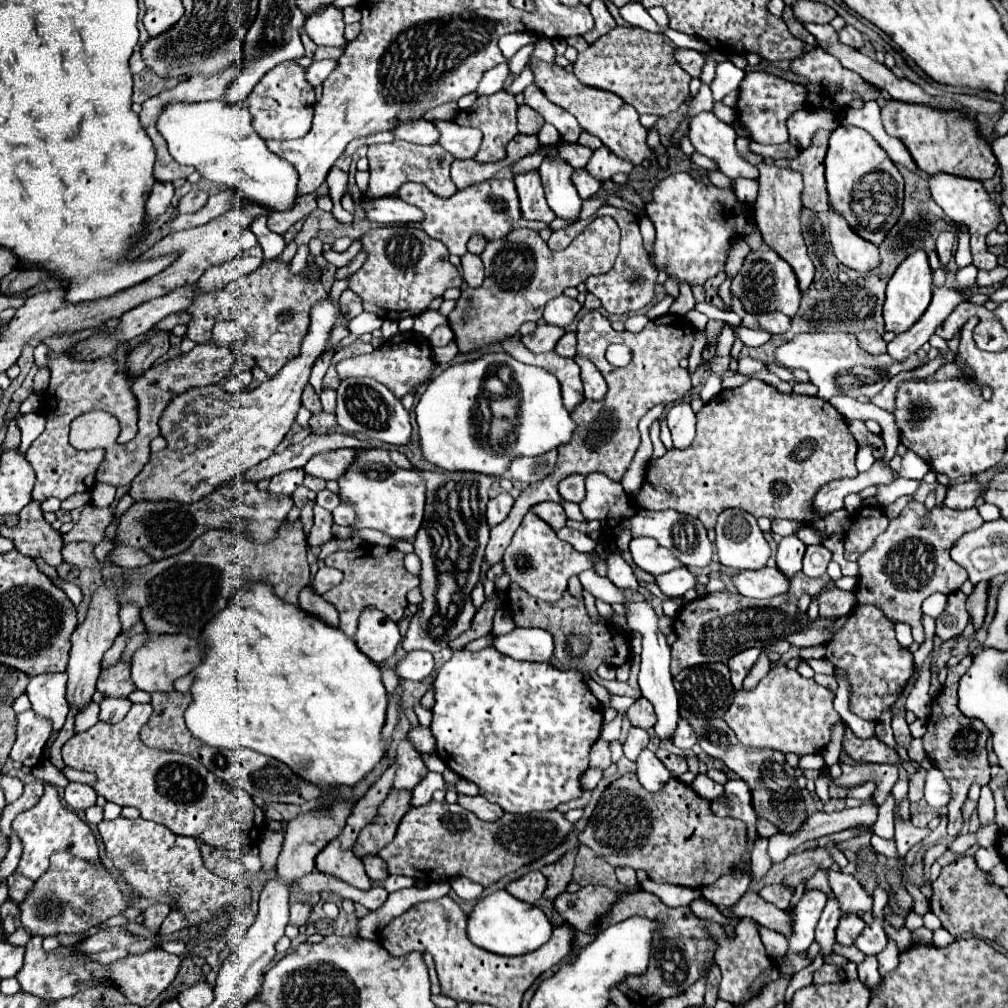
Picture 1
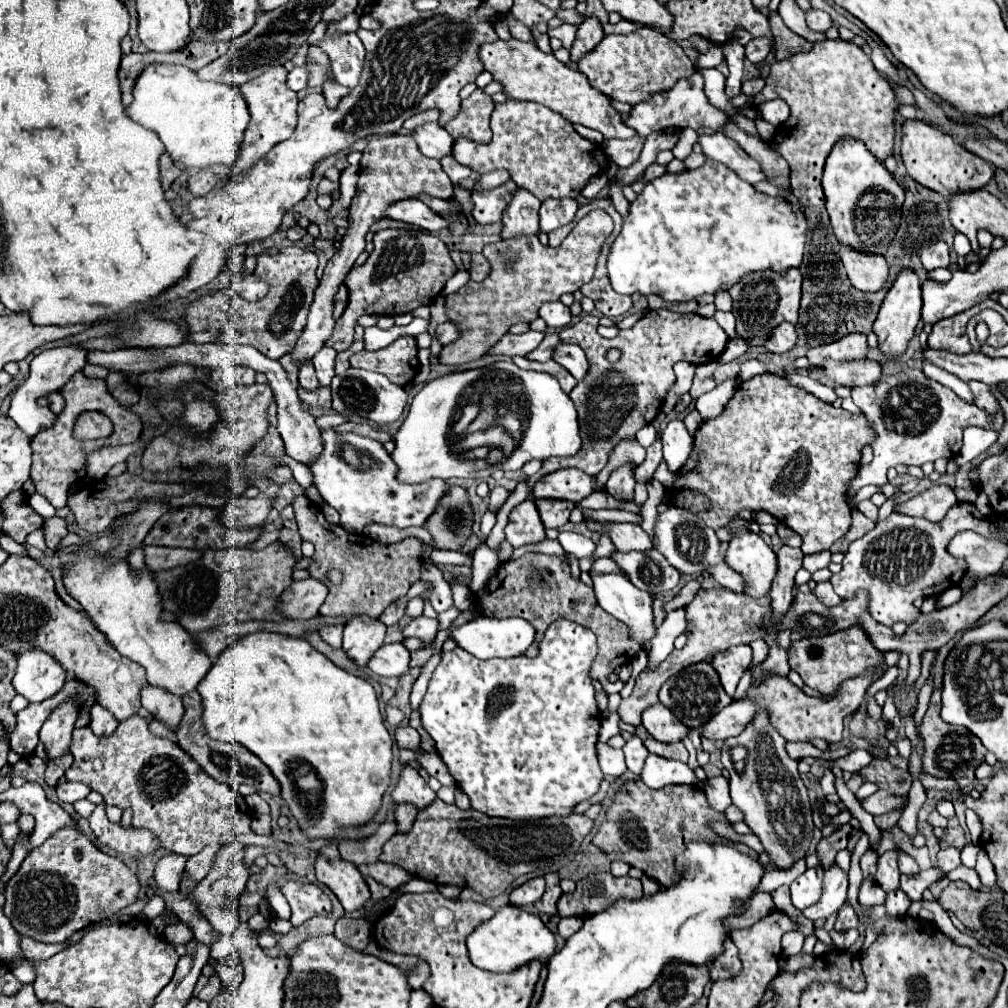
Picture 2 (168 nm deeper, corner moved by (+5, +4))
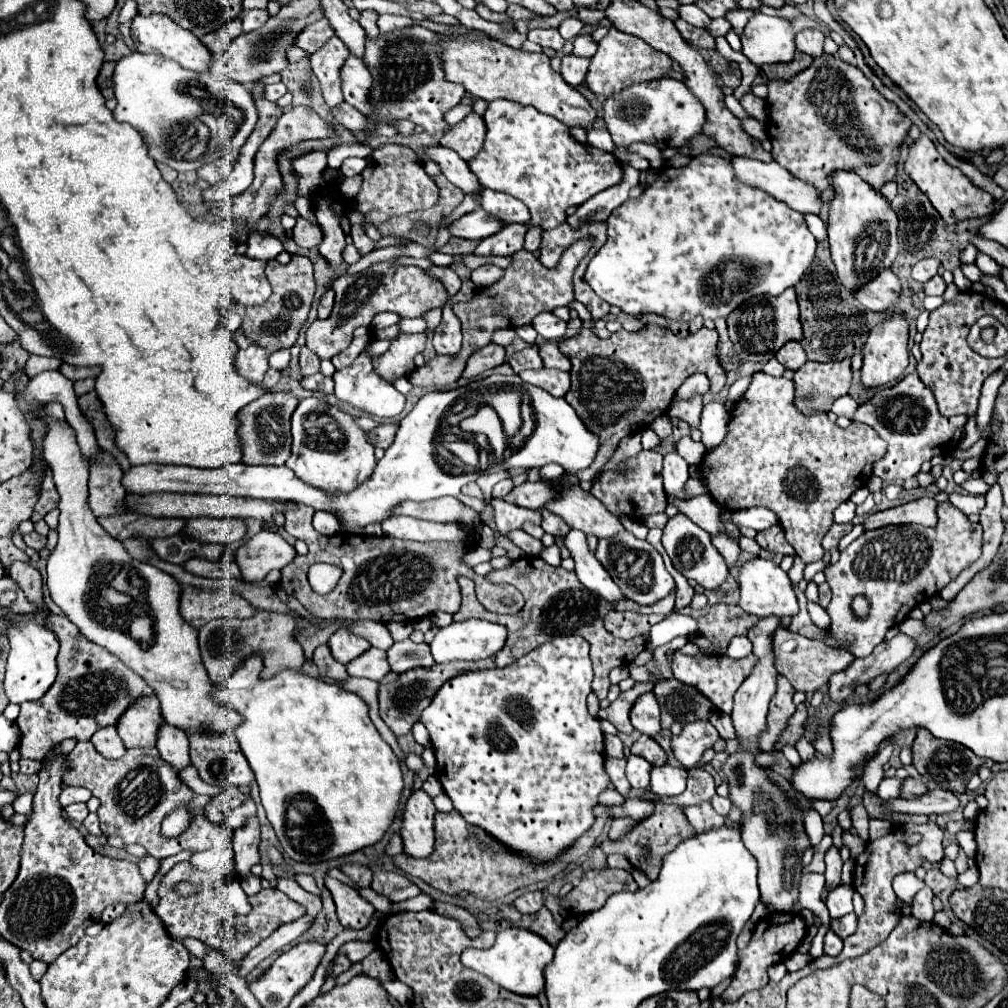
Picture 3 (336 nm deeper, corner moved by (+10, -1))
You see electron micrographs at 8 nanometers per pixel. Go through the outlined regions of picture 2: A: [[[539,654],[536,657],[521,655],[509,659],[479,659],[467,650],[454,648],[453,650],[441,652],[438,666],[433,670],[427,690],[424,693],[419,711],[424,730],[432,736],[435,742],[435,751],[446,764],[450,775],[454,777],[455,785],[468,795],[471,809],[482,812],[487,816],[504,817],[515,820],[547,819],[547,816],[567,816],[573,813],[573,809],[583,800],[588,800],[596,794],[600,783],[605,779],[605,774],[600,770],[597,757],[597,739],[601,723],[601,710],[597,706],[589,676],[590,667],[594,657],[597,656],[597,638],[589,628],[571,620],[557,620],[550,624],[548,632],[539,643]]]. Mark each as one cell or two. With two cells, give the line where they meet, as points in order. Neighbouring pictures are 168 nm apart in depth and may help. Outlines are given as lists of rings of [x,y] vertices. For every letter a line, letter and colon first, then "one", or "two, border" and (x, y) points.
A: one

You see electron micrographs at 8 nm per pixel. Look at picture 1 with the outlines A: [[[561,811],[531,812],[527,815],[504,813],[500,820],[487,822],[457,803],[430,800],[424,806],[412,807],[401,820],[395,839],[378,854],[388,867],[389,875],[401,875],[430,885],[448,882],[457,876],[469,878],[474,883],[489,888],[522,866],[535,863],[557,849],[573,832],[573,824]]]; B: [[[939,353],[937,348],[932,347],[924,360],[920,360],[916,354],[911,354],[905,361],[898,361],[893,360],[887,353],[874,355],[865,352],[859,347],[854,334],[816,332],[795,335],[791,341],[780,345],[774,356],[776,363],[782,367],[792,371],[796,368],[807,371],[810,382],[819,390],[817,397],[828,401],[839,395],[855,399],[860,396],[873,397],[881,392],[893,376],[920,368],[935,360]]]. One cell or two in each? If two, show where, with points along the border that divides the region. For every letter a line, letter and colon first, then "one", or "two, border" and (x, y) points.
A: one
B: one

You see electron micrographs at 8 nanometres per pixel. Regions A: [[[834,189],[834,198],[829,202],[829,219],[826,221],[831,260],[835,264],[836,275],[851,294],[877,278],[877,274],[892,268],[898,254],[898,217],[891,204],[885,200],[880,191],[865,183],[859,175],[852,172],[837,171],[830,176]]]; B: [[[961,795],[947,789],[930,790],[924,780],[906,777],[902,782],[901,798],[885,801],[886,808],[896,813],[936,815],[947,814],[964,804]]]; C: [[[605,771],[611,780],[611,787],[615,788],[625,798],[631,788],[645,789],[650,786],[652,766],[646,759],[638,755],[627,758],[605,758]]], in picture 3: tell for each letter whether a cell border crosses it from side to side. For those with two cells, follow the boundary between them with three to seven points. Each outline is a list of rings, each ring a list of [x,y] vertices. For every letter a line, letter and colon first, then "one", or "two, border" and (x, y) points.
A: one
B: two, border (929, 789), (920, 796), (910, 799), (901, 798)
C: two, border (626, 758), (625, 776), (631, 787)

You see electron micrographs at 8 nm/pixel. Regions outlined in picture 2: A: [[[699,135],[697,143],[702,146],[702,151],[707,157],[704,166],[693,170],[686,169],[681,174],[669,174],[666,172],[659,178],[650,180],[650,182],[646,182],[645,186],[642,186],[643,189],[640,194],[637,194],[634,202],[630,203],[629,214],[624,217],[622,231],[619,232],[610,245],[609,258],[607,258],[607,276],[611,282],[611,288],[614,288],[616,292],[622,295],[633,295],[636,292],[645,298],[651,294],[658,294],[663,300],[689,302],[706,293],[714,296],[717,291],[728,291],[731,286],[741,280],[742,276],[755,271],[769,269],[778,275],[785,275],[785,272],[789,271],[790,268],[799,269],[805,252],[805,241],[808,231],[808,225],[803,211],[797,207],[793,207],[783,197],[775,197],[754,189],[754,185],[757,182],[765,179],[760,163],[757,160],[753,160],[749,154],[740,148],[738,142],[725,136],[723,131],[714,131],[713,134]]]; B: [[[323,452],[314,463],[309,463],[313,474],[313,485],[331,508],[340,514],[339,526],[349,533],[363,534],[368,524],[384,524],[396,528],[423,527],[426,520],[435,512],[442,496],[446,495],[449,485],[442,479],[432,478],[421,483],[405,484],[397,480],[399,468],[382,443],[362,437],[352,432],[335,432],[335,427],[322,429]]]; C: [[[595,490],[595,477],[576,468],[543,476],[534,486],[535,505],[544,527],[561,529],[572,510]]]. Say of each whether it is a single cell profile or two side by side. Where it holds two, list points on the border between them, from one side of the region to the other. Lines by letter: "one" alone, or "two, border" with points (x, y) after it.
A: two, border (707, 159), (723, 163), (742, 179), (753, 185)
B: one
C: two, border (535, 499), (541, 497), (569, 499), (576, 505)

